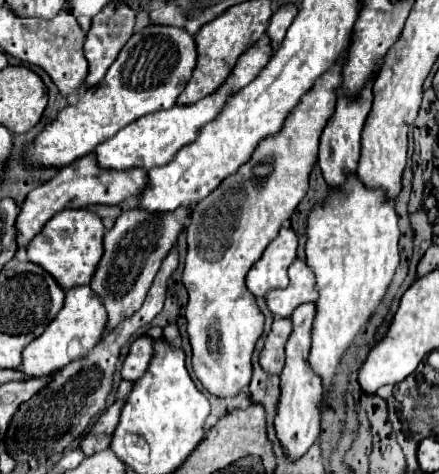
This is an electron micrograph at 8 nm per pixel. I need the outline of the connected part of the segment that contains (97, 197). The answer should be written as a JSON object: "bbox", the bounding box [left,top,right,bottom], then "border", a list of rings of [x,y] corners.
{"bbox":[16,153,148,249],"border":[[[88,153],[70,165],[62,167],[54,179],[48,183],[36,187],[28,193],[26,201],[20,207],[18,219],[16,219],[16,243],[20,249],[26,249],[28,243],[42,231],[46,221],[54,217],[56,213],[64,209],[84,209],[92,203],[102,205],[118,205],[126,199],[138,199],[142,191],[148,185],[148,171],[140,167],[132,167],[130,171],[114,171],[114,169],[102,169],[98,165],[98,159],[94,153]]]}

